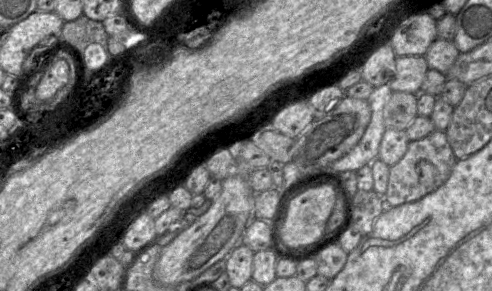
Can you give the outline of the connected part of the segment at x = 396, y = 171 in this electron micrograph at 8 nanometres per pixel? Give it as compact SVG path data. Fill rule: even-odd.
M434 130L422 139L410 141L404 156L395 165L389 166L387 190L383 196L386 206L398 206L406 202L416 201L433 192L447 181L456 161L445 131Z

